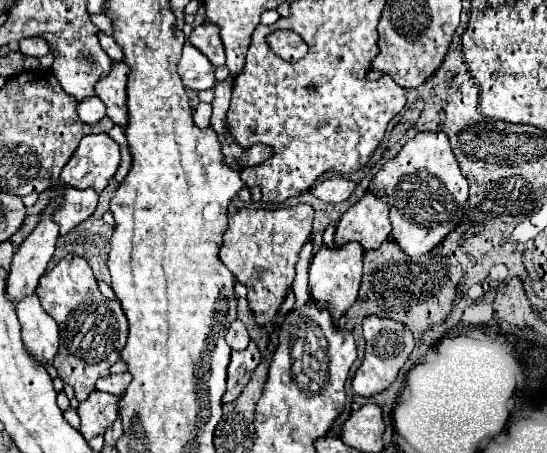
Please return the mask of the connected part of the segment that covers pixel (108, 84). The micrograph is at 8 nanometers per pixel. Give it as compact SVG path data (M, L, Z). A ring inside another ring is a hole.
M115 61L109 75L101 77L95 85L97 97L107 105L107 117L121 127L127 125L127 105L125 105L127 75L129 75L127 65L123 61Z

